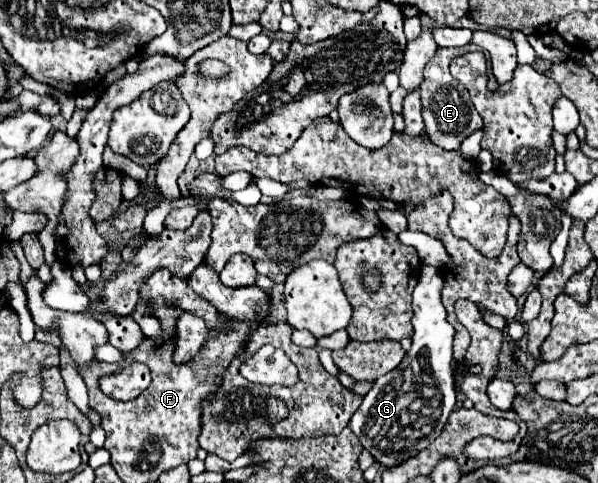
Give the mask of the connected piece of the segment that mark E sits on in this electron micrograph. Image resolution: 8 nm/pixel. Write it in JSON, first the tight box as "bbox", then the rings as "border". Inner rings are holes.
{"bbox":[419,46,483,150],"border":[[[463,46],[463,48],[445,48],[439,50],[431,62],[425,68],[425,82],[421,84],[419,92],[421,92],[421,104],[423,104],[423,120],[425,120],[425,130],[429,140],[443,148],[443,150],[459,150],[461,142],[473,134],[475,130],[479,130],[483,126],[483,120],[477,116],[475,106],[469,100],[469,92],[465,86],[461,86],[459,82],[451,80],[451,72],[449,72],[449,62],[455,56],[461,56],[465,52],[471,50],[479,50],[475,46]]]}

